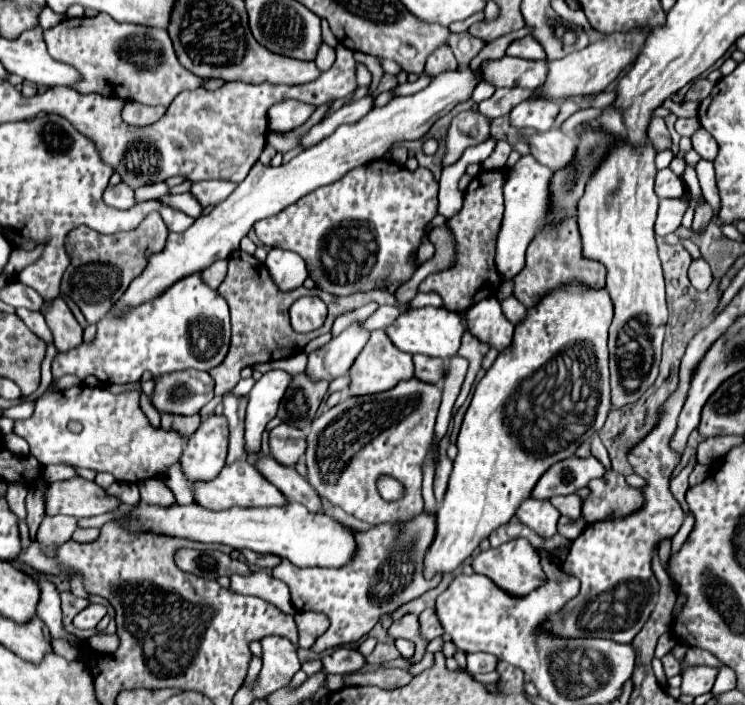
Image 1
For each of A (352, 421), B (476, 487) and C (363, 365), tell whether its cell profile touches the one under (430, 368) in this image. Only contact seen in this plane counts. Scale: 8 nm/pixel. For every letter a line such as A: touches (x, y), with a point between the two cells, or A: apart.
A: touches (424, 382)
B: apart
C: touches (413, 366)

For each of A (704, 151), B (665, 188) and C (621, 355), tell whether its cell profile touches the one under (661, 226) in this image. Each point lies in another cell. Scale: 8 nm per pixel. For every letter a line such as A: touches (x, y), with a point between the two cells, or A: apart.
A: apart
B: touches (672, 198)
C: touches (655, 219)

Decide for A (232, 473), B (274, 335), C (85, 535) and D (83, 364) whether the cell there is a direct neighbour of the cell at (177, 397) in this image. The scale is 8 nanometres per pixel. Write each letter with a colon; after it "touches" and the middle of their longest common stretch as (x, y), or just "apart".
A: apart
B: touches (214, 382)
C: apart
D: touches (181, 371)

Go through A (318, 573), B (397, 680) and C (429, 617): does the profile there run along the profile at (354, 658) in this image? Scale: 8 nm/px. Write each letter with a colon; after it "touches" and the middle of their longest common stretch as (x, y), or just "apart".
A: touches (343, 645)
B: touches (351, 672)
C: apart

